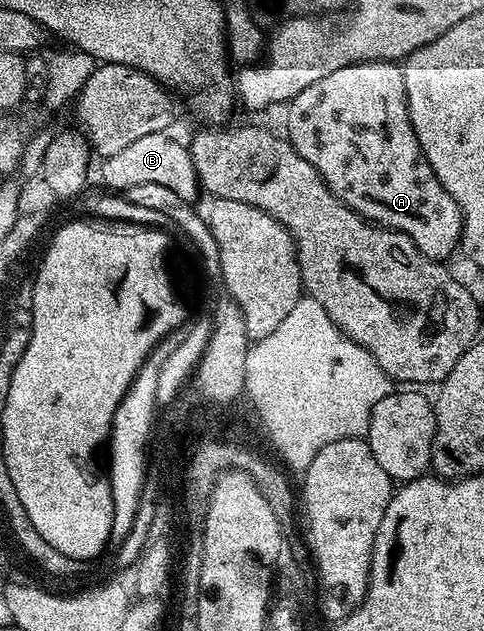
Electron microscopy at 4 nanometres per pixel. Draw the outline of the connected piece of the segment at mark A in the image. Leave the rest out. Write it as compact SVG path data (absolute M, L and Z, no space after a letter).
M361 61L357 65L339 67L339 71L331 71L331 75L319 79L319 83L311 83L311 87L303 87L303 91L299 91L299 95L295 95L292 101L288 102L286 109L289 109L285 113L286 131L284 130L284 132L287 134L287 139L295 147L295 151L299 151L299 155L303 155L303 159L307 159L307 163L311 163L311 167L315 167L319 171L323 183L327 183L329 190L344 205L351 207L351 211L355 211L362 219L374 225L382 225L384 229L394 229L407 235L407 239L411 239L411 243L415 243L415 247L419 247L422 255L431 258L432 261L444 262L458 252L461 244L461 212L455 199L451 199L451 195L447 195L443 183L439 183L431 163L427 163L427 159L419 147L419 139L415 135L413 124L409 118L405 70L400 64L392 61Z

